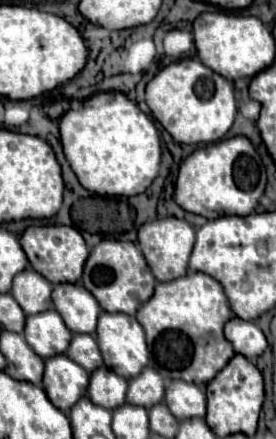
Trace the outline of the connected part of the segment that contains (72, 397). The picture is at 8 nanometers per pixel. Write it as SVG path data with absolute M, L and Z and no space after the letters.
M65 354L45 360L43 390L61 412L69 412L87 394L89 374Z

